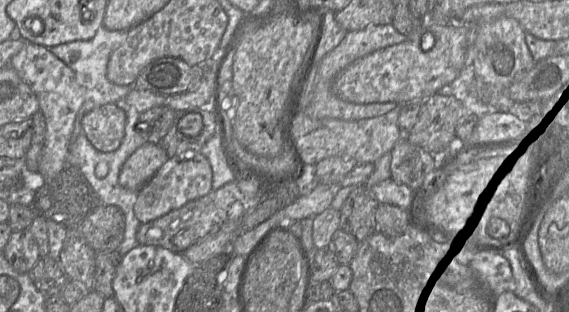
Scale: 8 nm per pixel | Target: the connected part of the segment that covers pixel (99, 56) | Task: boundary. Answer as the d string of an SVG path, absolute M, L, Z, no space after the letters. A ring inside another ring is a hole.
M103 24L98 28L95 36L90 40L76 40L63 43L50 48L51 52L69 66L76 75L77 82L86 88L85 100L80 108L74 129L74 138L82 133L81 120L85 114L107 103L125 102L126 95L131 91L133 85L116 85L107 78L107 65L110 55L119 48L126 40L128 30L112 31L107 29ZM79 53L79 58L75 62L71 62L72 54Z

